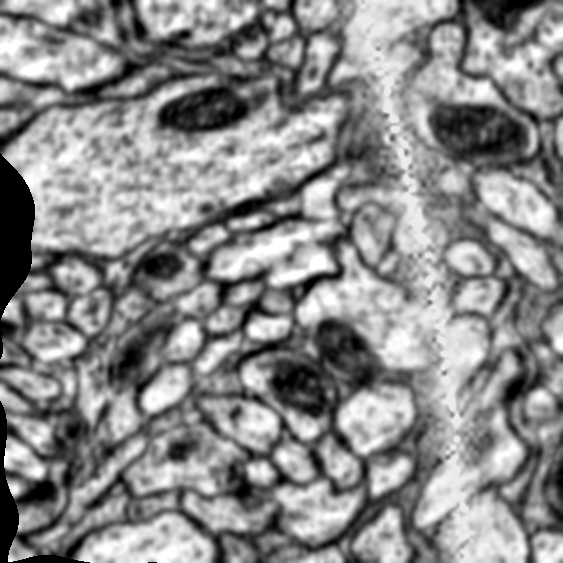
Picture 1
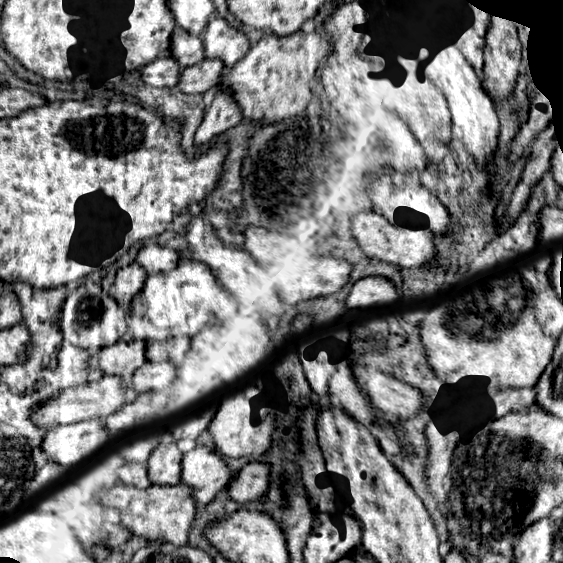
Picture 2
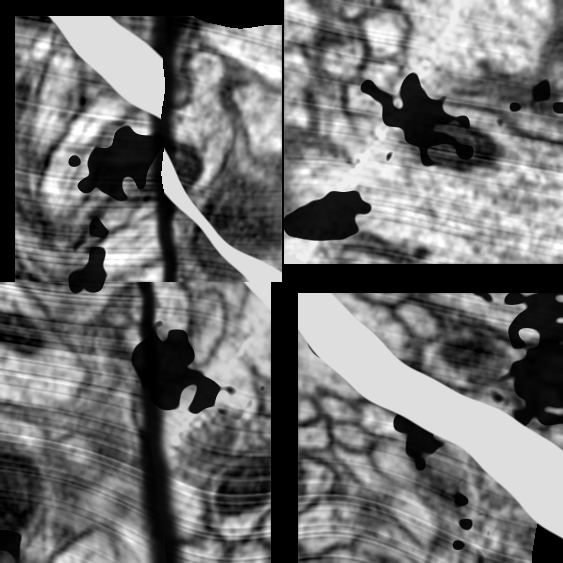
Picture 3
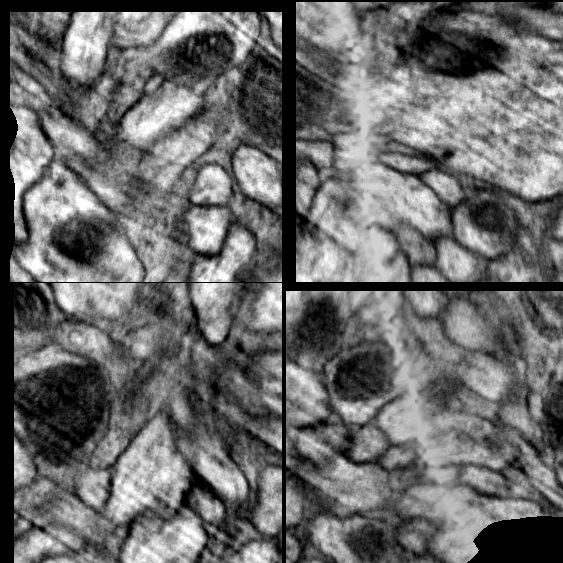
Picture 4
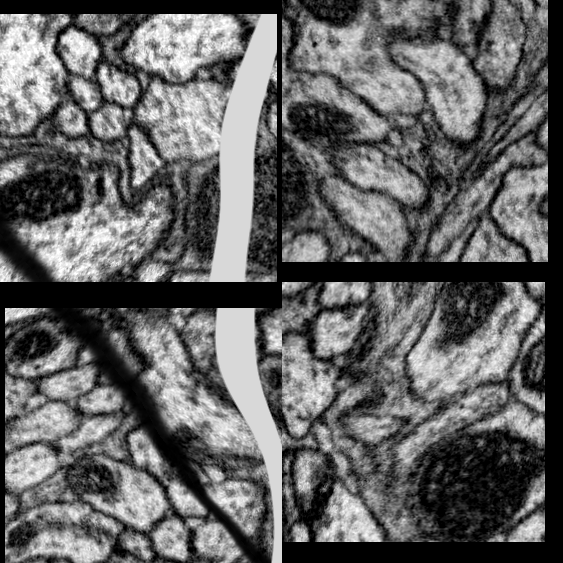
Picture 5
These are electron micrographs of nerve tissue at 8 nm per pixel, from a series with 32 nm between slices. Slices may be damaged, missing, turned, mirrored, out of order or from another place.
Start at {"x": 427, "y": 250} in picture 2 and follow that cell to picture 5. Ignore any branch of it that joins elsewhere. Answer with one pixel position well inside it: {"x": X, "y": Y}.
{"x": 377, "y": 216}

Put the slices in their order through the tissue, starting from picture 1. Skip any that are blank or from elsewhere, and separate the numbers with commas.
1, 3, 4, 5, 2

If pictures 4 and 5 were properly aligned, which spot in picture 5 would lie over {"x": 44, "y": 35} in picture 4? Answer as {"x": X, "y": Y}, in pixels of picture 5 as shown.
{"x": 509, "y": 98}

